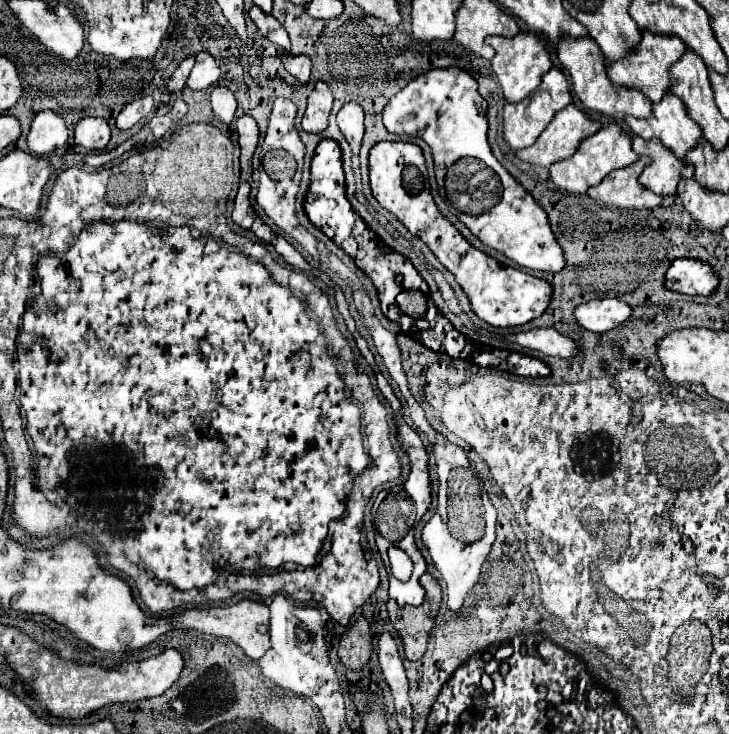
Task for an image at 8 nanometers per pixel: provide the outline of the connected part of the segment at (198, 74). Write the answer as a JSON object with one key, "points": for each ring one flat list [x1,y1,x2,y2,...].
{"points":[[199,53,195,55,195,67,187,79,187,87,189,89,207,89,211,85,215,85,219,79,219,67,215,63,215,59,209,53]]}

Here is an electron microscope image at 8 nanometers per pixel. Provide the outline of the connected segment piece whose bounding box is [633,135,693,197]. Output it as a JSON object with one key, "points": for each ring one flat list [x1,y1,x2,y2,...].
{"points":[[635,135,633,149,639,155,647,155,653,159,653,163,641,173,639,183,661,197,675,195,681,175,687,175,687,173,689,173,687,177,693,175,691,167,687,167,687,163,683,159,677,159,673,155,673,151,669,151,657,137,645,141]]}

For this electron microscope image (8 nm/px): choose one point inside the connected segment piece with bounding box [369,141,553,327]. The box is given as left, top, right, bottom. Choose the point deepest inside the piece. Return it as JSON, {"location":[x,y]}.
{"location":[502,296]}

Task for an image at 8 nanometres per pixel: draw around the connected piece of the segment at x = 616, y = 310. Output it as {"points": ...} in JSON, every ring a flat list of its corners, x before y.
{"points":[[597,299,597,301,579,305,575,309,575,319,581,323,581,327,593,333,605,333,609,329,615,329,623,321,627,321,631,311,633,309,625,301]]}

